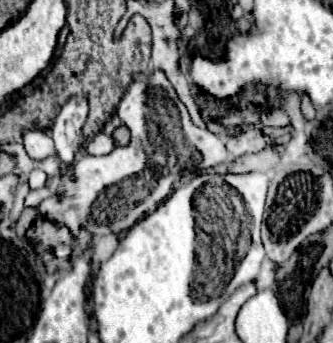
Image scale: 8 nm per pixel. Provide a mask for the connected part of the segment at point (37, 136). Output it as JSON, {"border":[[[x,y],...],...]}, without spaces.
{"border":[[[25,131],[23,133],[23,145],[31,159],[47,159],[53,155],[53,139],[43,131]]]}

